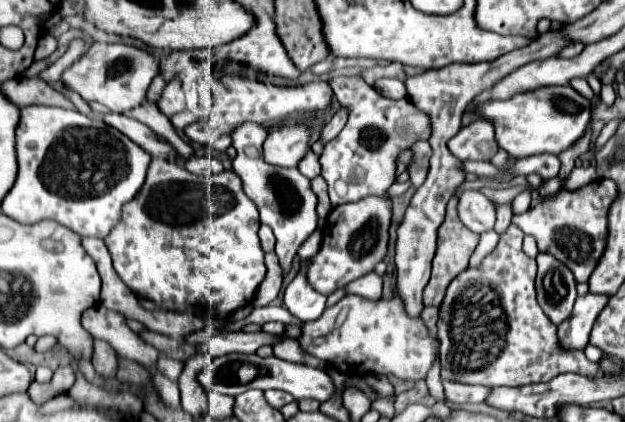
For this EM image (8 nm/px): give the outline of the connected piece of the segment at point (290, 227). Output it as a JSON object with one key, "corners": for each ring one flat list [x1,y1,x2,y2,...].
{"corners":[[246,122,246,126,238,126,232,134,232,146,238,150,232,160,234,172,242,178,246,196,256,204,262,224,268,224,276,236,276,254,280,258,282,276,286,276,292,268,292,260,302,246,302,242,316,230,316,194,310,188,310,180,298,172,298,168,282,168,272,166,262,158,262,144,268,138,268,130,264,126]]}

